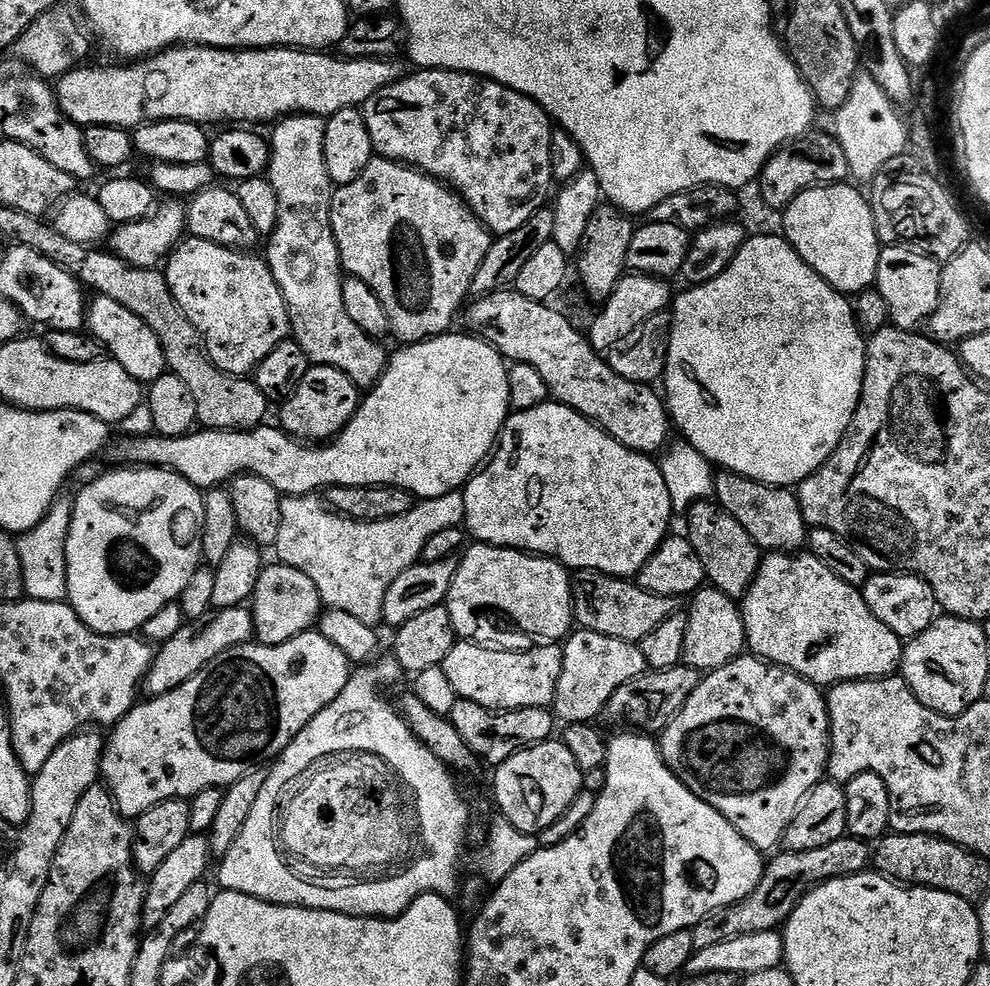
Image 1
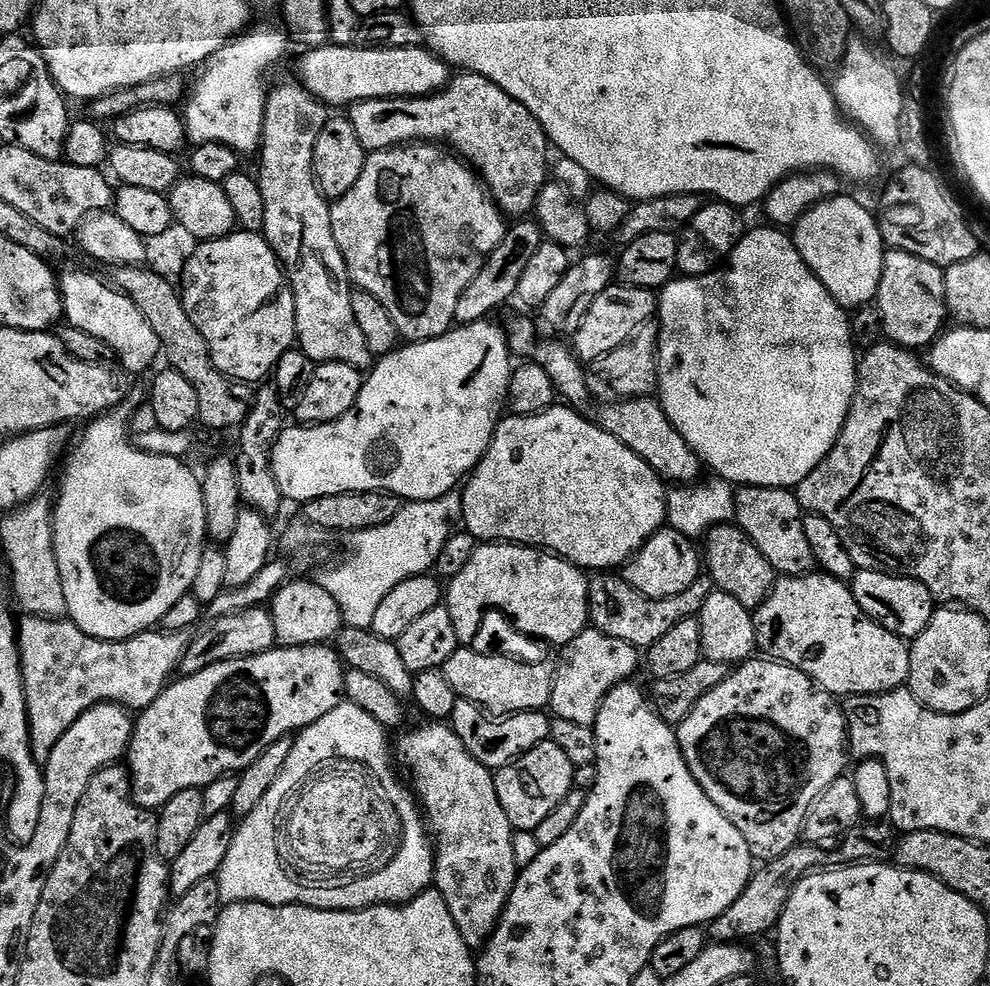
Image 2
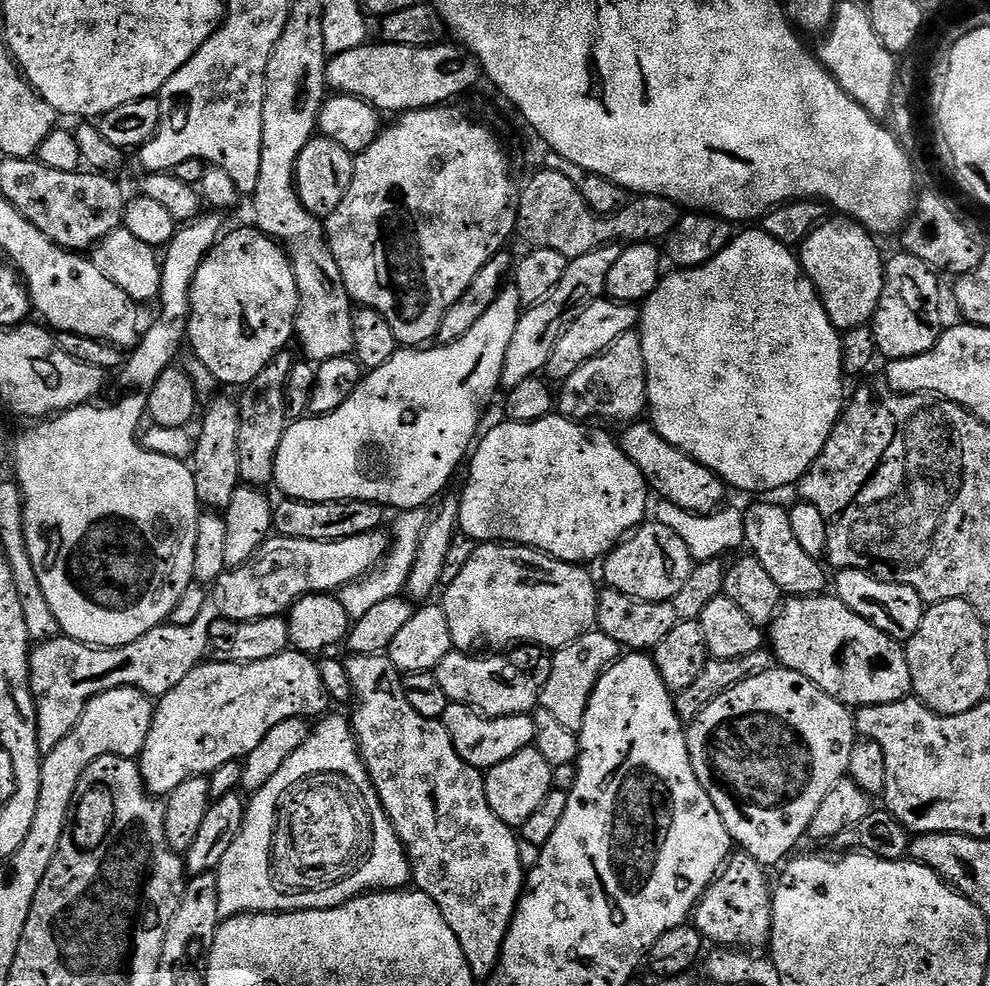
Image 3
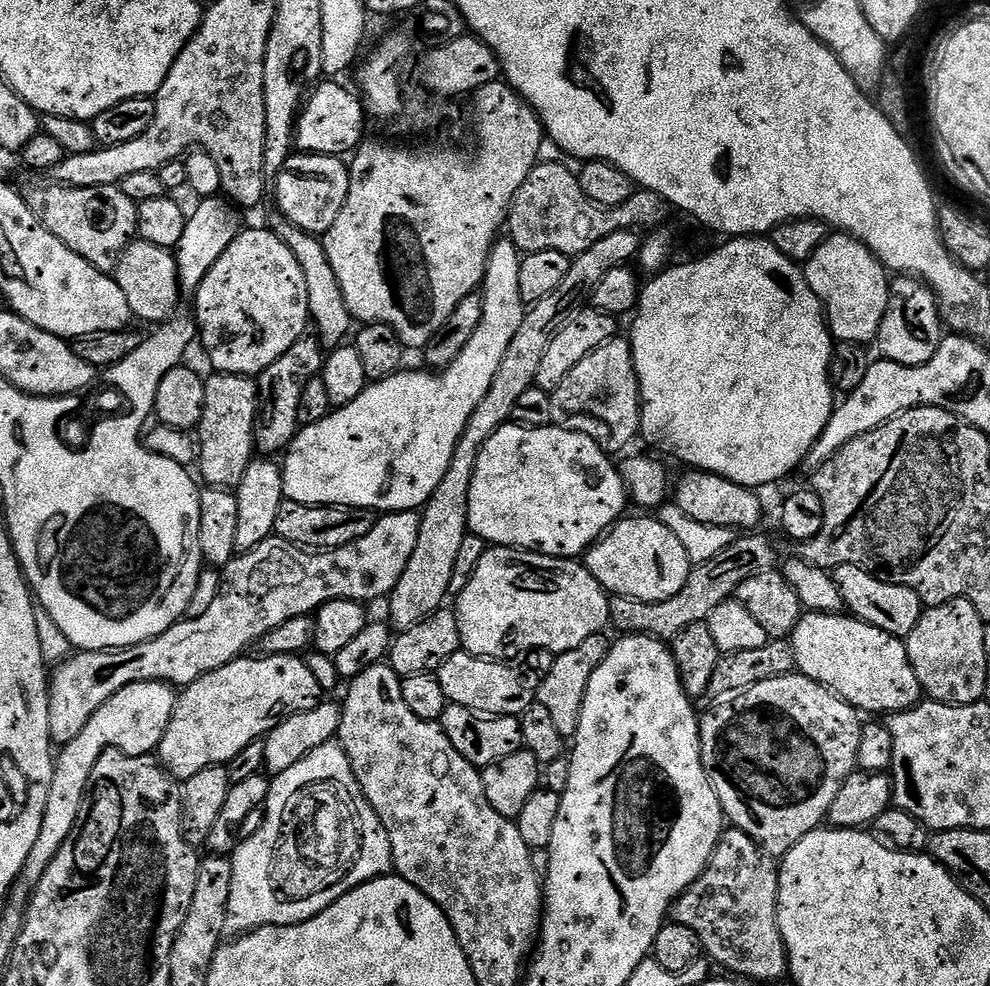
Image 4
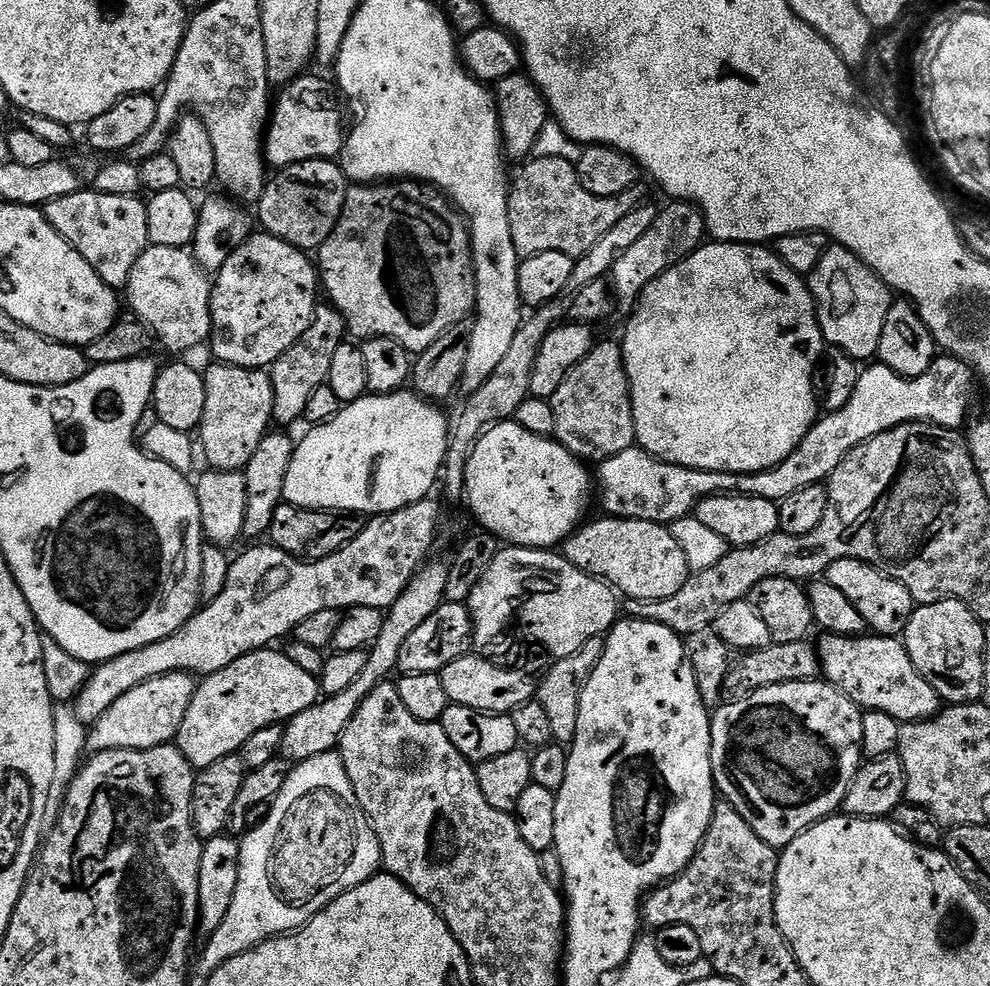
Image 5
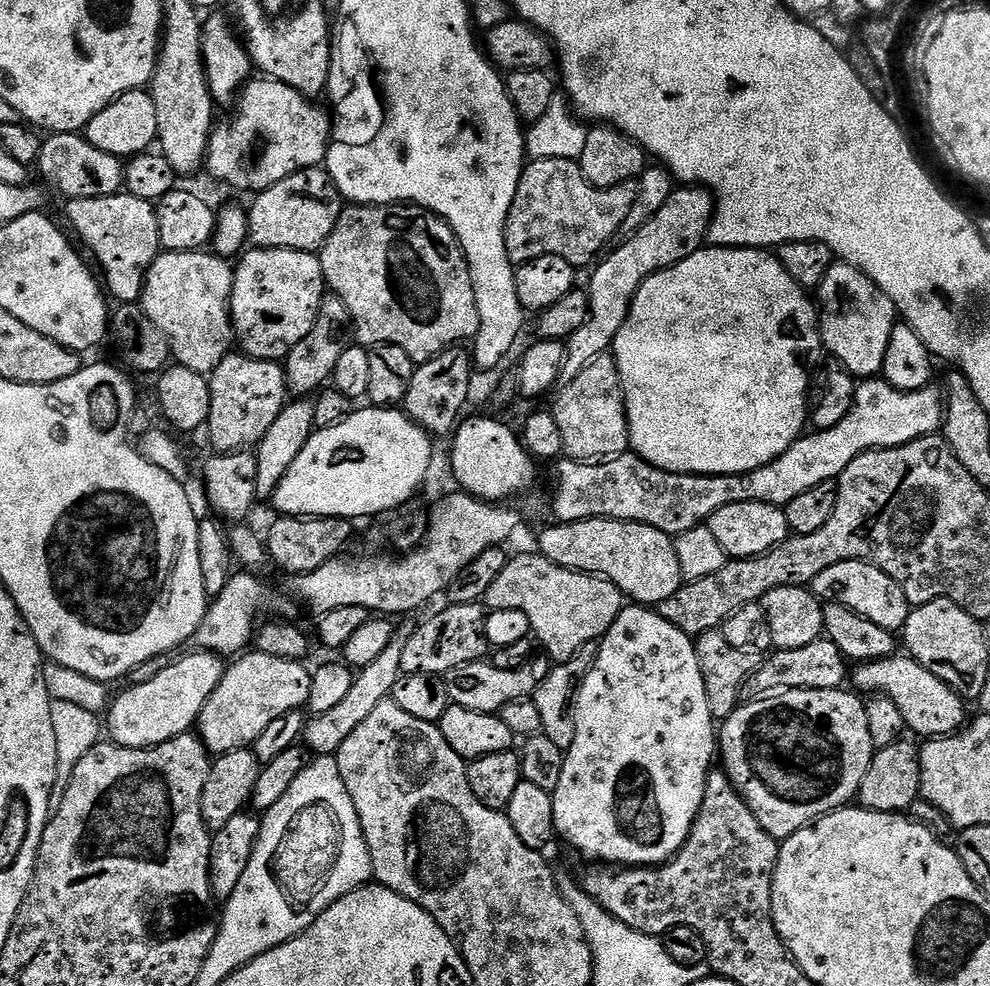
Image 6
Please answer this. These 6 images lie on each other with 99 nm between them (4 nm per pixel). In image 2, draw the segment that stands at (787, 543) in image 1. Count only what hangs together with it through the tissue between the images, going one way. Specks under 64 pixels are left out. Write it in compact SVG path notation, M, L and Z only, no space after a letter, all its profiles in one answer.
M744 486L736 493L736 527L743 530L750 542L754 542L762 558L766 558L780 576L807 576L816 568L816 559L806 542L805 513L800 512L799 498L795 491L786 488Z

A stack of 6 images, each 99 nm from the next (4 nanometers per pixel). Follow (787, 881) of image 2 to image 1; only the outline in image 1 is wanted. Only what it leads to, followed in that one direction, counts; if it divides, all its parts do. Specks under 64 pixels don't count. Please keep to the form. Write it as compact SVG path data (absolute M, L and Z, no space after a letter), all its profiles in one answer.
M845 834L842 838L838 838L838 842L818 846L818 850L801 852L780 850L771 859L765 863L762 882L758 882L753 892L746 894L746 898L730 906L722 906L706 914L690 929L696 950L707 950L717 942L726 942L742 934L762 934L783 929L800 899L817 884L824 884L828 880L843 876L857 876L860 872L869 871L874 860L874 848L869 841Z

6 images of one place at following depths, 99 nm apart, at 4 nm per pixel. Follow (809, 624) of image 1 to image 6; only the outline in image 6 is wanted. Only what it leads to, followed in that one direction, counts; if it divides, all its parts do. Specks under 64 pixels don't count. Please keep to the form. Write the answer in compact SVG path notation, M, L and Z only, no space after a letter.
M893 654L881 660L861 664L851 673L850 680L853 685L857 684L855 687L861 693L868 692L867 694L879 694L890 698L890 702L894 702L894 706L902 710L904 727L909 733L917 732L918 735L924 736L923 738L953 736L966 723L964 697L950 690L946 682L934 678L934 674L926 670L926 666L922 666L907 654Z

